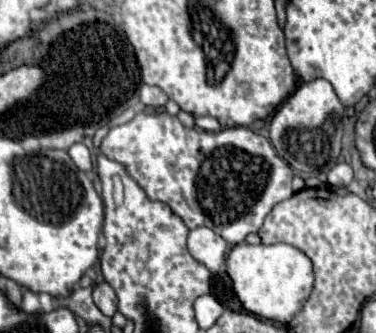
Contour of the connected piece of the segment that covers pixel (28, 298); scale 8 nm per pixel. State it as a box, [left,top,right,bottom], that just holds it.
[22,289,42,313]

